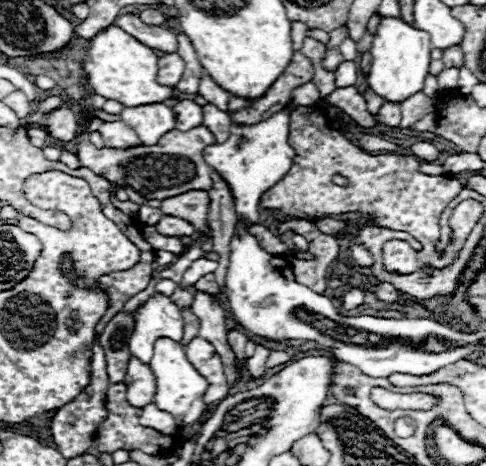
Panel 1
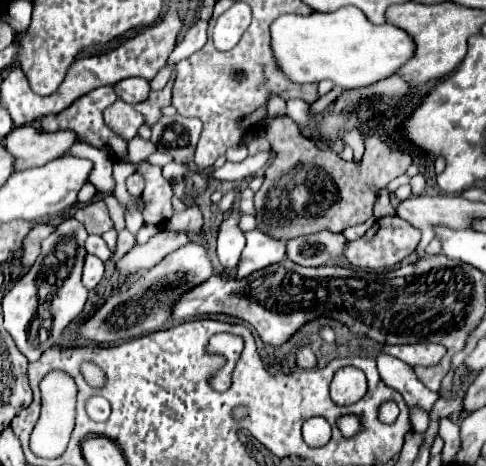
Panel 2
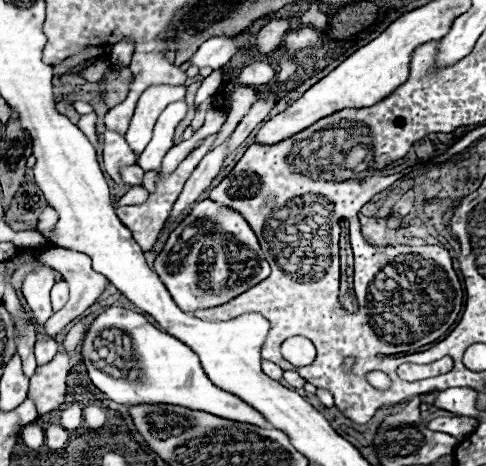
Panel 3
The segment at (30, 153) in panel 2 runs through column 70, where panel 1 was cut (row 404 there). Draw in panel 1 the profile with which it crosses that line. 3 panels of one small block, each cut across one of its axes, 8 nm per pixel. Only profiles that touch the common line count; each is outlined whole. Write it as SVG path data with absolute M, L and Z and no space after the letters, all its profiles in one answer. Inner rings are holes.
M134 356L130 358L124 384L128 388L128 396L126 398L128 398L128 402L132 406L144 408L146 404L150 404L154 400L156 378L150 372L150 366L148 364L140 364L140 360L136 360Z

